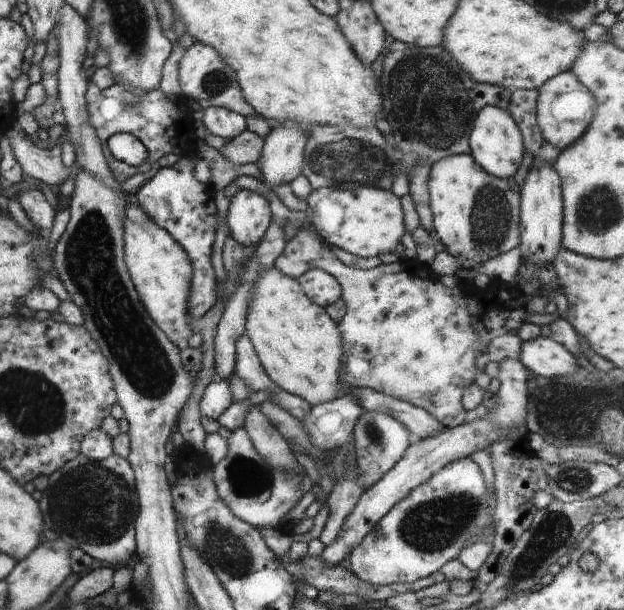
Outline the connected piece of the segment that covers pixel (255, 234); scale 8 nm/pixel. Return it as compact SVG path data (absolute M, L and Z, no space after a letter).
M239 190L229 203L226 214L230 234L244 248L256 246L271 225L272 211L269 202L251 190Z

